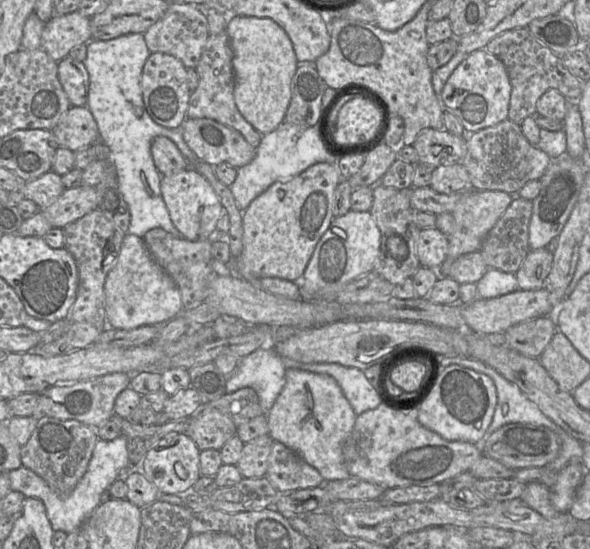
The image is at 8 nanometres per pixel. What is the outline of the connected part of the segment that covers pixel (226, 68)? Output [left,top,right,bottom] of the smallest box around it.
[186,33,263,148]

